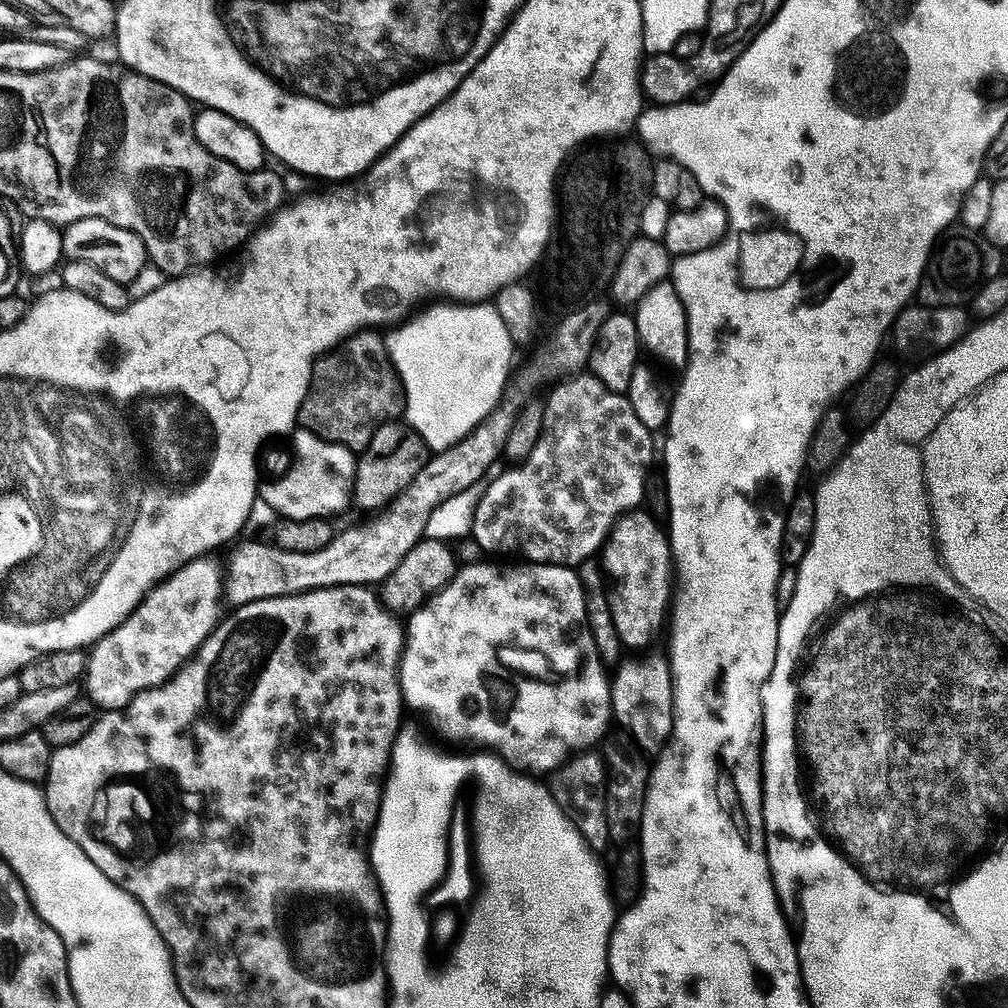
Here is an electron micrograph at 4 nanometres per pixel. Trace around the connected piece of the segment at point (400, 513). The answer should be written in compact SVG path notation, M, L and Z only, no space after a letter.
M482 421L469 436L459 441L459 443L448 448L444 452L437 452L422 466L422 470L412 481L409 482L400 491L399 496L387 505L379 513L377 520L368 520L365 524L360 524L357 528L348 528L344 533L340 533L333 537L331 543L325 548L328 552L328 562L330 566L338 566L334 570L334 586L342 586L343 584L362 584L365 586L376 586L383 582L384 579L394 570L394 566L398 566L398 562L402 562L402 558L406 558L406 554L410 554L413 546L419 540L425 539L427 530L427 519L430 518L431 512L434 511L440 503L446 502L451 496L457 495L460 491L466 490L468 487L474 487L481 483L482 478L488 472L488 467L497 459L498 461L504 455L504 447L506 446L506 437L502 432L494 430L490 424Z

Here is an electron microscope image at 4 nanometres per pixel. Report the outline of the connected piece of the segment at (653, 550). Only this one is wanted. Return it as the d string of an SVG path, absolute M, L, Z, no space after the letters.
M633 510L630 512L624 513L623 516L619 516L616 519L616 523L613 524L611 532L608 533L608 539L604 541L604 547L602 549L602 557L604 556L604 560L602 559L602 568L606 573L607 579L610 581L610 591L608 594L608 605L610 606L610 614L614 618L614 630L618 630L618 638L620 639L621 645L625 649L628 648L636 648L632 650L638 650L638 648L644 645L650 638L650 636L655 632L660 618L662 616L662 612L667 613L670 608L670 593L674 588L674 561L672 558L672 545L666 535L665 529L663 527L660 528L656 525L656 520L651 516L650 513L644 512L645 510Z

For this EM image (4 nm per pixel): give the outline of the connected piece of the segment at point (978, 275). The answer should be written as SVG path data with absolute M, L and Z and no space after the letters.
M948 234L937 243L928 257L924 277L920 279L918 300L925 308L954 308L964 306L976 295L981 283L1001 275L1005 253L980 234L952 236Z

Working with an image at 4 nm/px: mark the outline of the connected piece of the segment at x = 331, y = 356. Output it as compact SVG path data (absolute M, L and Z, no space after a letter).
M376 330L356 332L348 337L343 344L332 349L331 352L320 357L316 367L312 369L312 385L304 399L302 420L306 423L307 431L332 440L353 450L367 448L374 438L378 426L395 421L404 415L404 383L396 372L395 365L388 353L388 342L383 335Z

